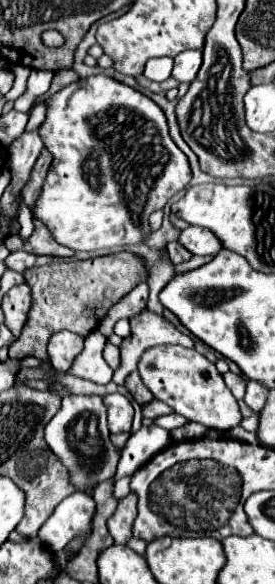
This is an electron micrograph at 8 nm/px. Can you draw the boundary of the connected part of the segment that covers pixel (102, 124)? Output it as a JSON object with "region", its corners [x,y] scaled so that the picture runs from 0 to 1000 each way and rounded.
{"region":[[[360,125],[273,139],[171,170],[178,187],[149,214],[149,238],[178,259],[207,259],[178,300],[120,351],[120,375],[149,378],[207,416],[265,430],[353,430],[425,420],[498,420],[542,396],[542,368],[695,310],[687,276],[622,241],[600,193],[505,156]]]}

